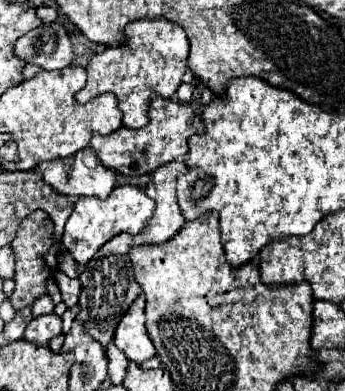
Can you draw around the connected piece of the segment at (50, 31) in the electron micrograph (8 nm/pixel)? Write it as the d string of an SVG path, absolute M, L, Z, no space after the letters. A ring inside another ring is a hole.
M58 22L44 24L16 42L16 56L44 70L62 70L74 62L74 48L66 28Z

